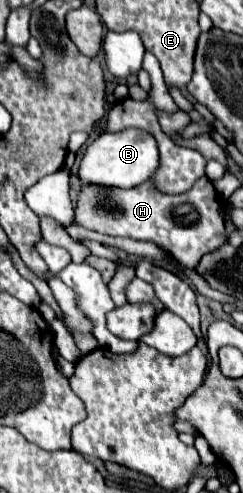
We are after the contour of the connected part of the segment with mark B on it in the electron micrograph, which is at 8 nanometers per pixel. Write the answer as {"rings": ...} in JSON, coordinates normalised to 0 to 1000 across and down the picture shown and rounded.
{"rings":[[[523,262],[490,270],[432,270],[366,290],[333,339],[325,339],[325,367],[333,379],[350,375],[407,375],[407,379],[490,379],[490,383],[539,383],[556,375],[580,375],[613,363],[613,355],[654,335],[654,306],[638,294],[638,282],[572,262]]]}

